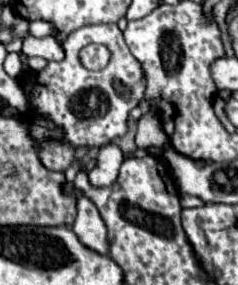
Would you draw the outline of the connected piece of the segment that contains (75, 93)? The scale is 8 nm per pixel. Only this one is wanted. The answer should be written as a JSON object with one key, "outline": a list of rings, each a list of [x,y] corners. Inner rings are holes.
{"outline":[[[115,23],[77,29],[63,43],[63,51],[63,61],[49,61],[49,65],[33,77],[21,77],[21,85],[31,107],[39,115],[51,119],[57,127],[65,129],[65,139],[69,145],[59,145],[59,141],[37,145],[43,165],[53,171],[65,171],[75,159],[77,147],[101,147],[111,143],[115,137],[123,137],[127,133],[129,113],[145,97],[145,75],[141,63],[131,55],[123,33]],[[89,43],[103,43],[111,51],[111,61],[105,69],[87,71],[81,65],[79,51]]]}

